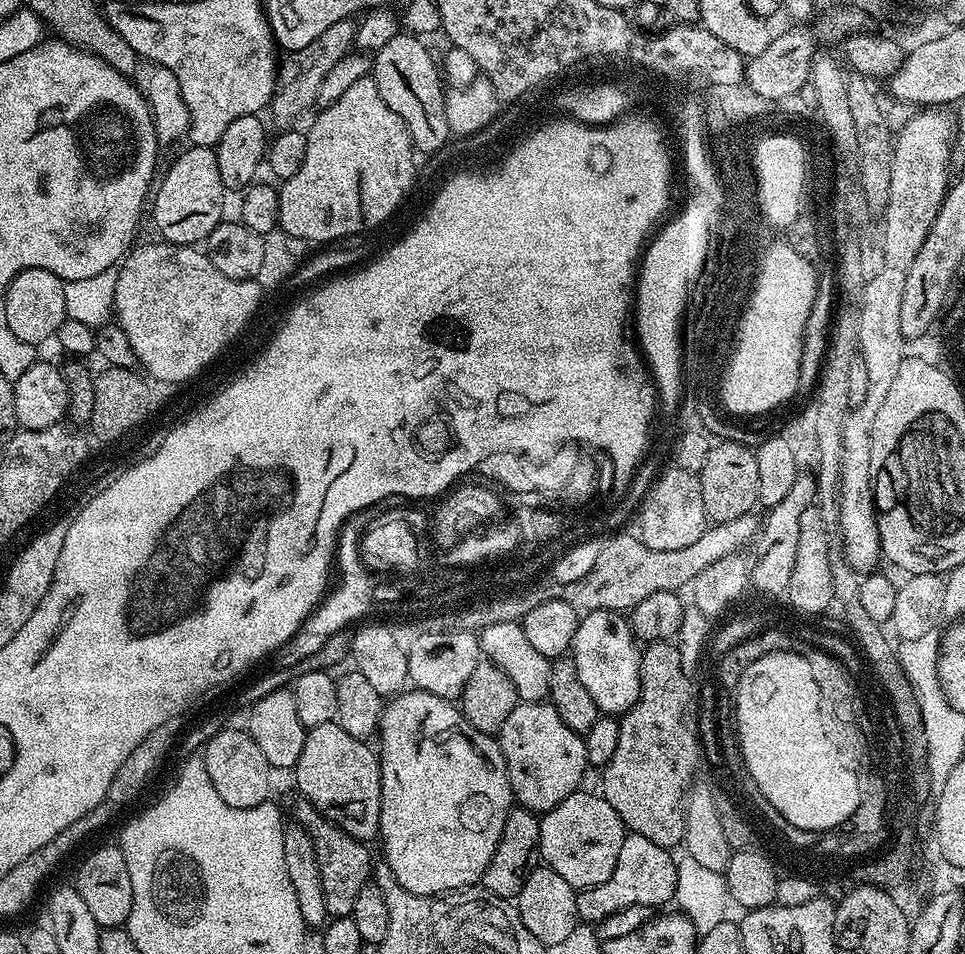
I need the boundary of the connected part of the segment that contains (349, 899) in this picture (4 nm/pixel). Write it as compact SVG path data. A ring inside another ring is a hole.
M297 799L295 823L300 824L310 834L314 842L314 850L318 858L318 870L322 870L322 890L326 898L329 917L351 916L354 902L361 892L362 886L370 882L374 872L374 859L368 853L369 845L363 840L356 840L346 830L342 830L324 817L311 802Z

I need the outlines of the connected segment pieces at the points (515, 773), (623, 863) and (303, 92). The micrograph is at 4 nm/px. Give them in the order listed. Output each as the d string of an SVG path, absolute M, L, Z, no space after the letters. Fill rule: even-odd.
M550 702L517 704L498 733L498 743L508 764L508 781L515 803L537 814L549 812L577 791L584 771L590 768L584 737L562 722L558 710L554 710Z
M628 832L622 842L622 850L618 850L618 862L614 862L614 874L610 874L610 878L606 878L606 882L602 882L593 888L585 888L577 891L576 894L576 915L581 921L584 920L592 926L599 926L603 920L618 914L618 910L626 910L626 906L646 906L653 910L659 909L659 904L664 904L673 899L676 895L676 887L678 886L678 863L677 857L672 857L673 853L667 848L657 846L654 842L650 842L650 838L642 838L642 834L637 832Z
M351 19L334 22L330 30L318 34L310 46L302 50L289 52L279 61L276 73L276 90L272 94L270 113L280 126L292 126L296 119L317 103L319 87L332 66L337 65L343 56L349 54L356 38L356 24ZM285 59L285 60L284 60Z

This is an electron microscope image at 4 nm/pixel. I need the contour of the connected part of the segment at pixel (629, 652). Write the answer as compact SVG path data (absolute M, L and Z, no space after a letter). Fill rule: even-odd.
M594 610L581 615L570 655L574 666L578 666L578 674L582 678L582 683L586 685L590 698L594 698L601 713L619 717L629 712L638 702L641 692L641 651L631 623L621 613Z

